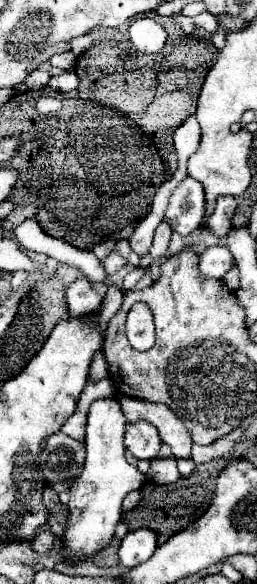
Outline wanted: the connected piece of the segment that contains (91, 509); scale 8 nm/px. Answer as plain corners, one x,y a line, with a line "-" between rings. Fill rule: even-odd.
104,399
94,401
88,411
88,427
86,427
86,461
80,477
70,487
70,517
64,533
62,555
66,561
78,563
88,555
94,555
114,537
114,529
122,517
122,501
130,491
138,491
146,481
146,475
132,467
124,453
124,431
126,419
120,411
118,401

